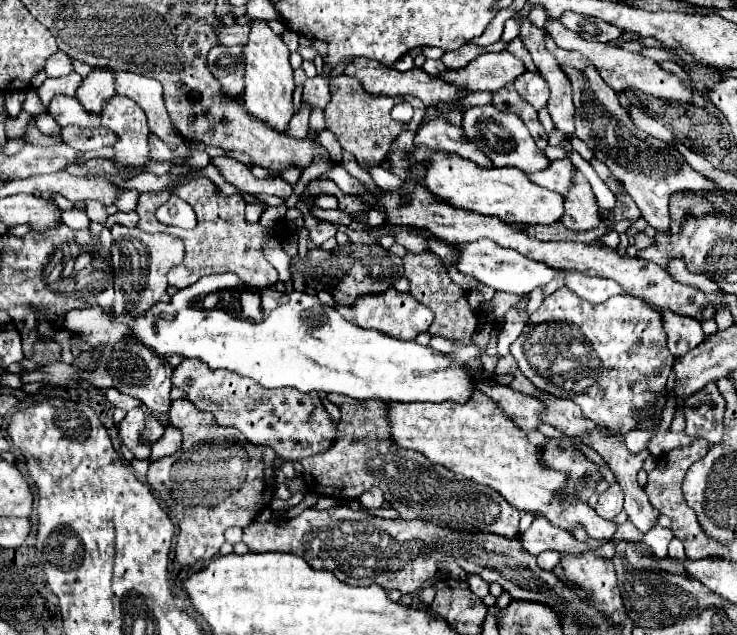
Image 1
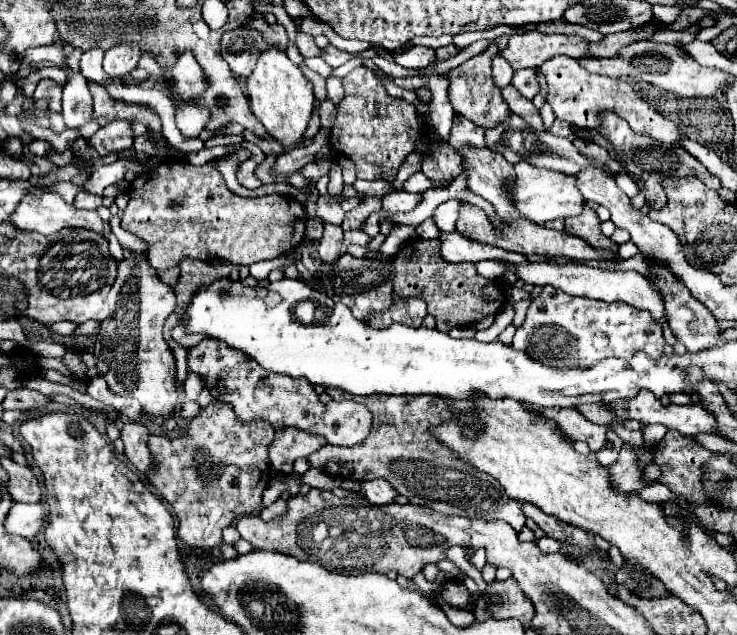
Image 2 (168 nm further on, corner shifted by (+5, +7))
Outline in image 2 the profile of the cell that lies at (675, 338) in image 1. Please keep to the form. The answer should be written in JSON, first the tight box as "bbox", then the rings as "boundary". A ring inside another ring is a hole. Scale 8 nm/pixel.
{"bbox":[506,261,668,327],"boundary":[[[526,261],[522,265],[508,263],[506,271],[510,267],[514,267],[516,277],[524,281],[526,285],[552,285],[576,297],[588,297],[588,299],[600,299],[600,301],[624,301],[636,309],[650,311],[652,319],[658,325],[662,327],[668,325],[668,317],[664,317],[664,297],[660,297],[660,293],[656,293],[656,289],[648,285],[648,279],[636,271],[610,271],[610,269],[598,269],[590,265],[578,265],[578,263],[558,265],[558,263],[532,263],[532,261]]]}

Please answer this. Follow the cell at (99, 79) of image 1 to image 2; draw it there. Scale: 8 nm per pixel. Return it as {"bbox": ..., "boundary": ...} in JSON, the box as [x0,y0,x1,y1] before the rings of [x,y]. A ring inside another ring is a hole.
{"bbox":[102,45,140,77],"boundary":[[[114,45],[110,51],[106,51],[102,67],[110,77],[124,77],[138,65],[138,59],[140,49],[136,45]]]}

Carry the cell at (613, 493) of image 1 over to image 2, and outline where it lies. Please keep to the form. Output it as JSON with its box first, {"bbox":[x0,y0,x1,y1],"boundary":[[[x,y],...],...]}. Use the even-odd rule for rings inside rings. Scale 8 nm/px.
{"bbox":[608,445,646,491],"boundary":[[[624,445],[620,449],[620,457],[618,461],[608,467],[608,473],[612,473],[612,489],[620,489],[620,491],[632,491],[632,489],[642,489],[646,487],[646,483],[642,483],[642,473],[638,471],[638,463],[636,463],[636,455],[632,453],[632,447]]]}

